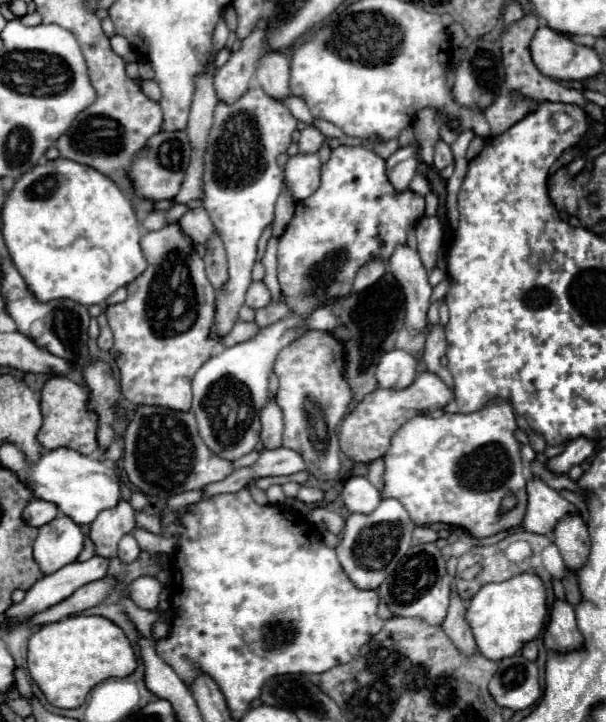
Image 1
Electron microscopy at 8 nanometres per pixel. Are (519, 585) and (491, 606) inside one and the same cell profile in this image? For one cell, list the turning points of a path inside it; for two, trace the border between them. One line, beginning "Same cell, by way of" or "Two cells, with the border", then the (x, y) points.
Same cell, by way of (504, 597)

